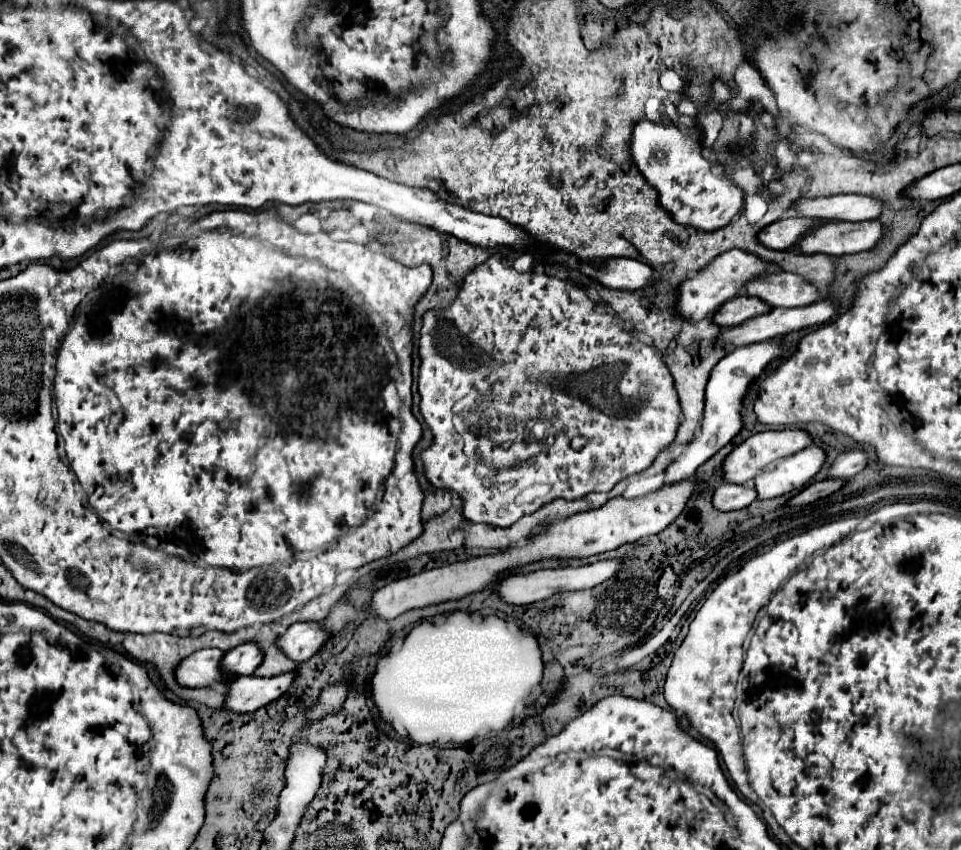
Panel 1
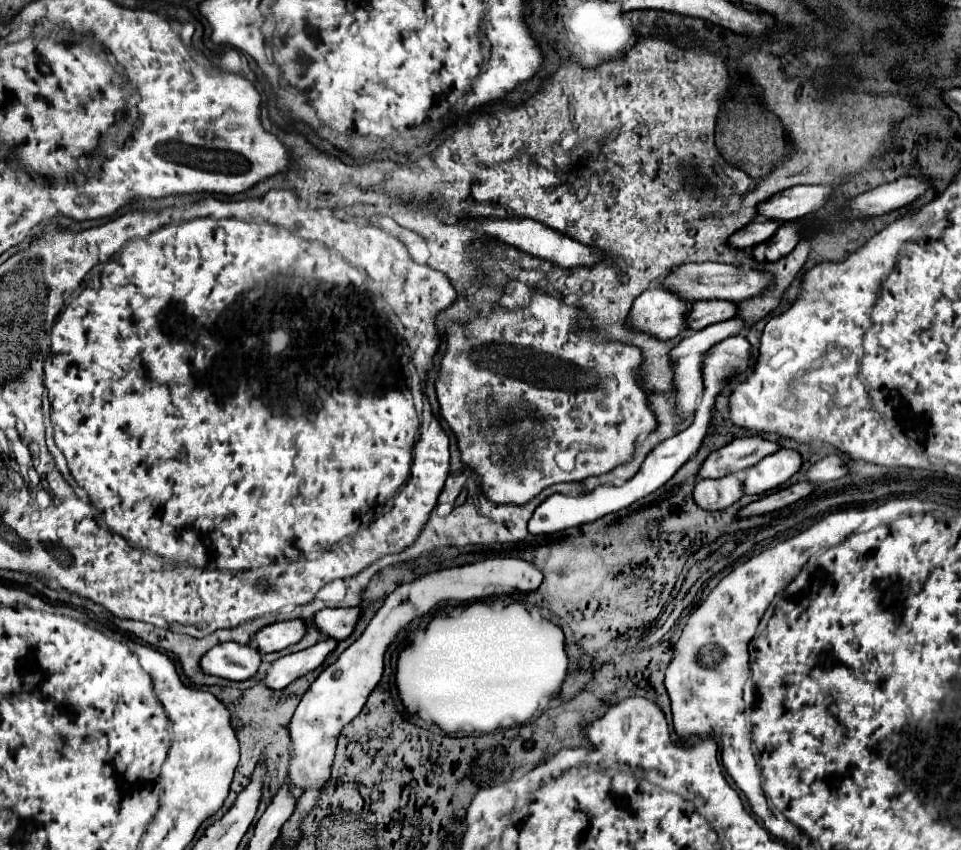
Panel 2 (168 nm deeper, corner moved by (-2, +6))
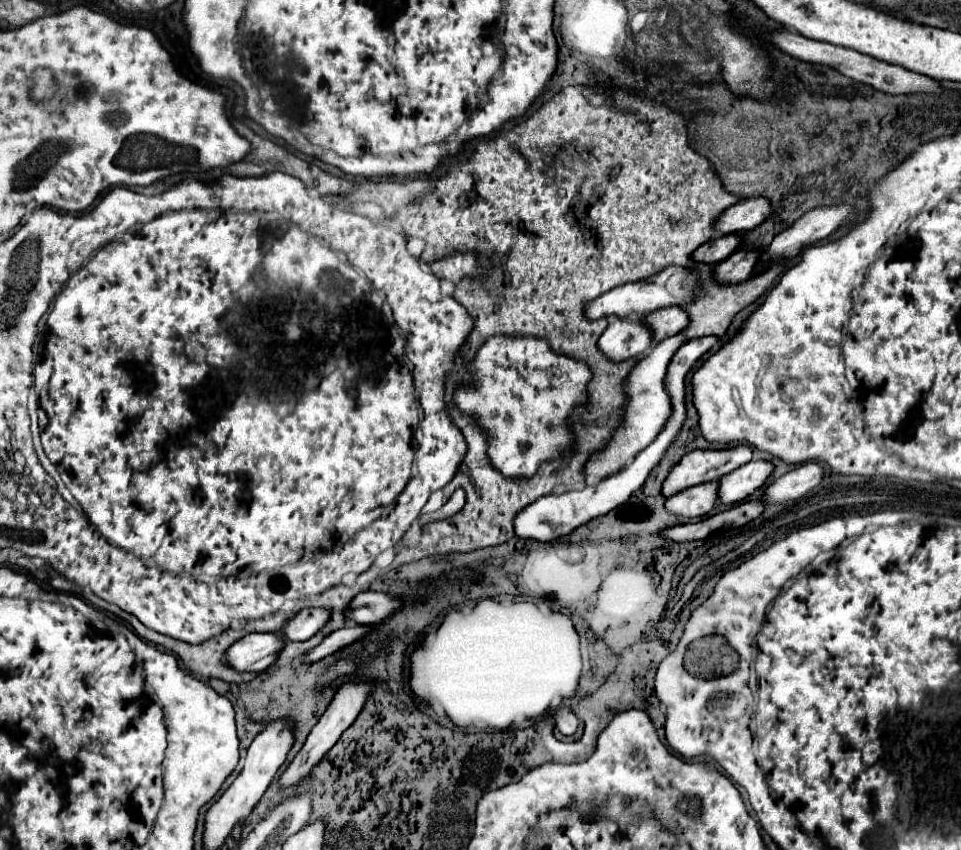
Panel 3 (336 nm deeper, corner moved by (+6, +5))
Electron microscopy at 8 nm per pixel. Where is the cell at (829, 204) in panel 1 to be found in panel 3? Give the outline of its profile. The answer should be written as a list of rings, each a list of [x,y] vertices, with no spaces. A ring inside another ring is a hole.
[[[749,197],[731,205],[719,219],[717,219],[717,235],[727,233],[741,233],[755,229],[767,217],[773,215],[773,207],[765,197]]]

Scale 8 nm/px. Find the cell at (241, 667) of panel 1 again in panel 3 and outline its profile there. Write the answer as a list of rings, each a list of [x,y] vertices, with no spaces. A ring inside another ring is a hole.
[[[301,609],[277,633],[285,637],[285,641],[307,641],[327,623],[327,619],[327,609]]]

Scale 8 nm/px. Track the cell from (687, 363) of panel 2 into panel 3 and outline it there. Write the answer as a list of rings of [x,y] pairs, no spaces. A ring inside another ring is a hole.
[[[673,335],[661,343],[657,343],[649,353],[643,355],[643,359],[635,365],[633,373],[629,373],[629,425],[625,425],[625,433],[617,433],[613,439],[613,447],[605,449],[601,457],[593,457],[589,465],[585,467],[585,475],[597,475],[597,477],[609,477],[617,471],[621,471],[625,465],[629,465],[639,451],[643,451],[647,445],[655,441],[655,437],[661,433],[665,423],[669,421],[673,413],[671,397],[665,389],[665,375],[667,367],[677,353],[677,349],[687,343],[689,339],[685,335]]]

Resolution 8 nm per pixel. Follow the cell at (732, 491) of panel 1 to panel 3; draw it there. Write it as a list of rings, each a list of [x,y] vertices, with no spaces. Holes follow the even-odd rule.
[[[719,481],[693,485],[665,501],[665,509],[683,517],[703,517],[719,501]]]

